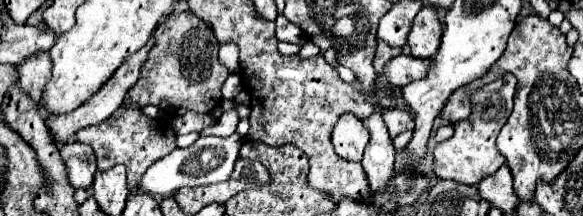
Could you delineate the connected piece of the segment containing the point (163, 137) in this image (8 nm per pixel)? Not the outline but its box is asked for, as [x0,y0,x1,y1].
[76,106,176,192]

